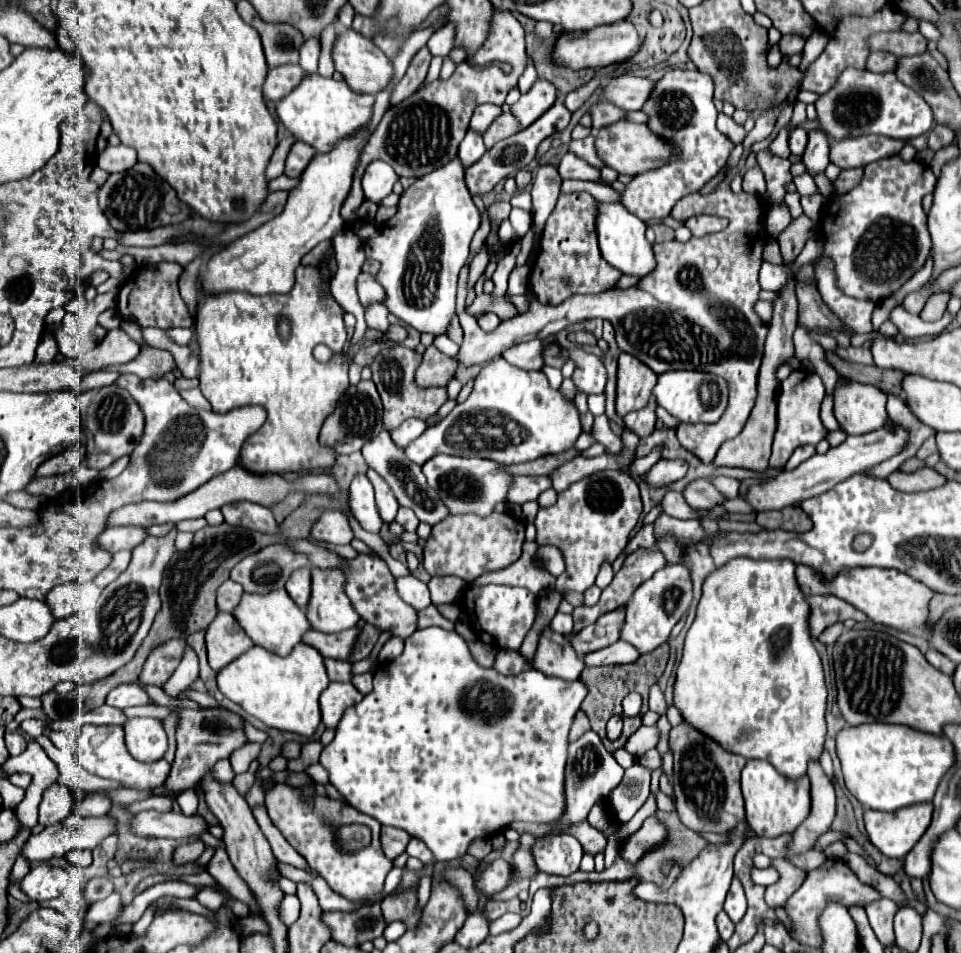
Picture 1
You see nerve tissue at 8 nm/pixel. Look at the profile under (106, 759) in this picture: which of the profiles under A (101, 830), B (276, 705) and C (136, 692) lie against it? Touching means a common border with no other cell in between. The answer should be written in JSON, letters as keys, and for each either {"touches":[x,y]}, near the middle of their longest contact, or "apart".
{"A":"apart","B":"apart","C":"apart"}

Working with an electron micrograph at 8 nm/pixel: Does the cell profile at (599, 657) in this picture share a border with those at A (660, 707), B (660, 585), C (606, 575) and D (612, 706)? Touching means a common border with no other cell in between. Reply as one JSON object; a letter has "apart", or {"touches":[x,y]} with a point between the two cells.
{"A":"apart","B":{"touches":[632,644]},"C":"apart","D":{"touches":[613,664]}}

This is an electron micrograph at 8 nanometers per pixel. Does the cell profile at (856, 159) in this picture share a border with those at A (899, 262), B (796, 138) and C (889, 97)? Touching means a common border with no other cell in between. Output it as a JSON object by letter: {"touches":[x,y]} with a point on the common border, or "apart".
{"A":{"touches":[880,158]},"B":"apart","C":{"touches":[869,135]}}

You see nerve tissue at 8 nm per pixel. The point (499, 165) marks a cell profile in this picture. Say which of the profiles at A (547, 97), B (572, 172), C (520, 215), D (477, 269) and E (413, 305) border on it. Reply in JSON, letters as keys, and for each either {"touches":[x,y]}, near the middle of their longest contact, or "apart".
{"A":{"touches":[543,113]},"B":"apart","C":"apart","D":"apart","E":{"touches":[465,184]}}

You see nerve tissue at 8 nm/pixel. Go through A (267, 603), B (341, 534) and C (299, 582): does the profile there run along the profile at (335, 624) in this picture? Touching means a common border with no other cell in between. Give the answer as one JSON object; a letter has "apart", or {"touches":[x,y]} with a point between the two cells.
{"A":{"touches":[307,618]},"B":"apart","C":{"touches":[310,589]}}

